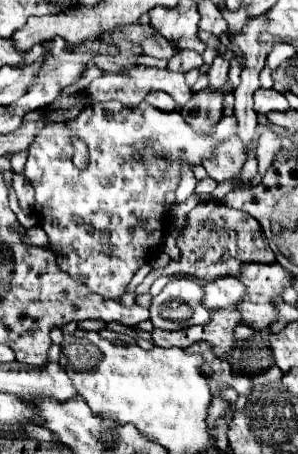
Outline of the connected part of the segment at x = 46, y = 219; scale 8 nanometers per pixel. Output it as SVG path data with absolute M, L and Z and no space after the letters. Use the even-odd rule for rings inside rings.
M120 101L92 103L76 119L67 123L54 123L39 131L34 143L30 145L24 175L30 179L36 191L34 211L40 217L42 229L50 237L50 249L62 251L62 271L74 279L84 279L84 283L94 293L100 293L106 299L120 299L136 271L144 263L152 261L162 245L168 219L164 193L176 187L180 165L190 163L192 169L202 165L202 159L211 157L214 147L218 147L222 139L230 139L230 135L236 133L236 119L222 117L210 135L196 137L194 131L186 127L186 121L178 111L162 113L146 101L138 105L124 105ZM72 139L86 141L89 150L86 171L76 169L72 163Z

